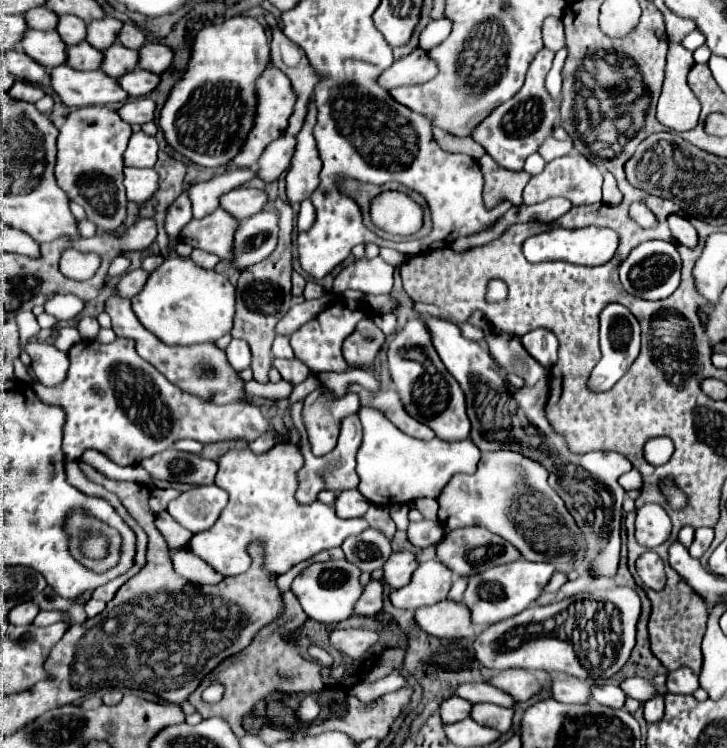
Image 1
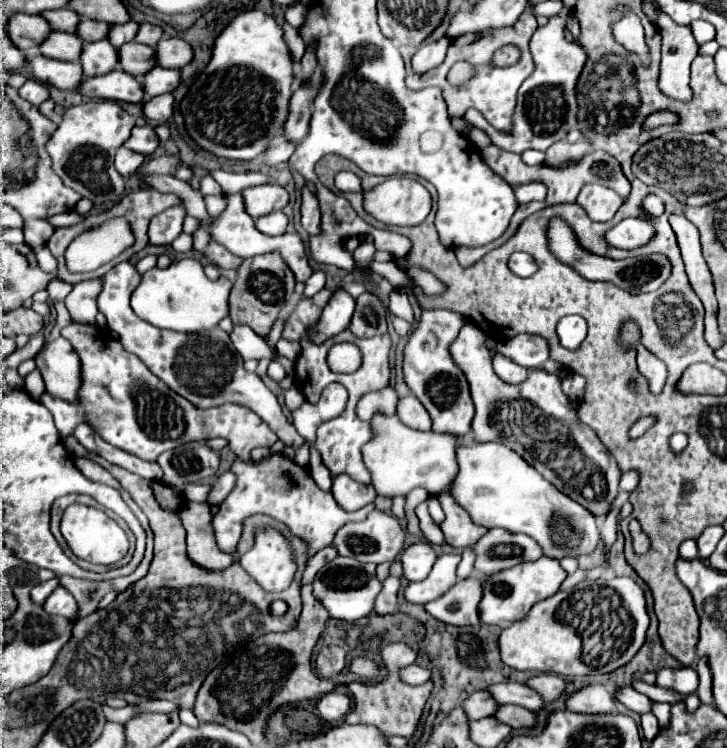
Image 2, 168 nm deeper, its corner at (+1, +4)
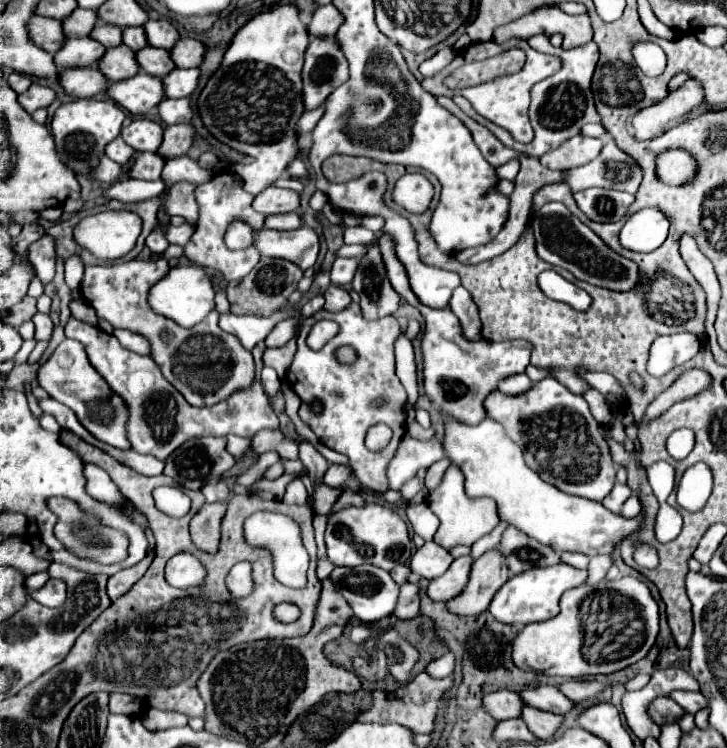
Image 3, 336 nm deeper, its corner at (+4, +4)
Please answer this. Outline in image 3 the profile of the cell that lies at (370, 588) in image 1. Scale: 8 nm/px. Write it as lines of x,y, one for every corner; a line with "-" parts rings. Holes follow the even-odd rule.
403,583
399,587
399,599
393,615
397,619
411,619
419,615
419,587
413,583

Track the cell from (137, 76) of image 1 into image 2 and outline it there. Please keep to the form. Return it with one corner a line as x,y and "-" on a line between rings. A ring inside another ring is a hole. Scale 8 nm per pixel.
158,65
144,75
144,91
148,97
172,93
178,85
180,85
180,69
166,69

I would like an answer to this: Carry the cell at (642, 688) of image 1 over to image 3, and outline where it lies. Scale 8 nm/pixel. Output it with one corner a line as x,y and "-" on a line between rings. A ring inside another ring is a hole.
673,691
669,695
675,703
679,703
685,711
689,713
697,713
699,709
703,709
707,705
705,697
701,693
687,693
687,691

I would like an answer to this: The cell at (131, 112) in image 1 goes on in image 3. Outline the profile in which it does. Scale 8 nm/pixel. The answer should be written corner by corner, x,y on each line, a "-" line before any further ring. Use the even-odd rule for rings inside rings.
163,99
159,105
157,105
157,111
161,115
161,119
167,123
167,125
173,125
173,123
189,123
191,121
191,105
189,105
189,99

